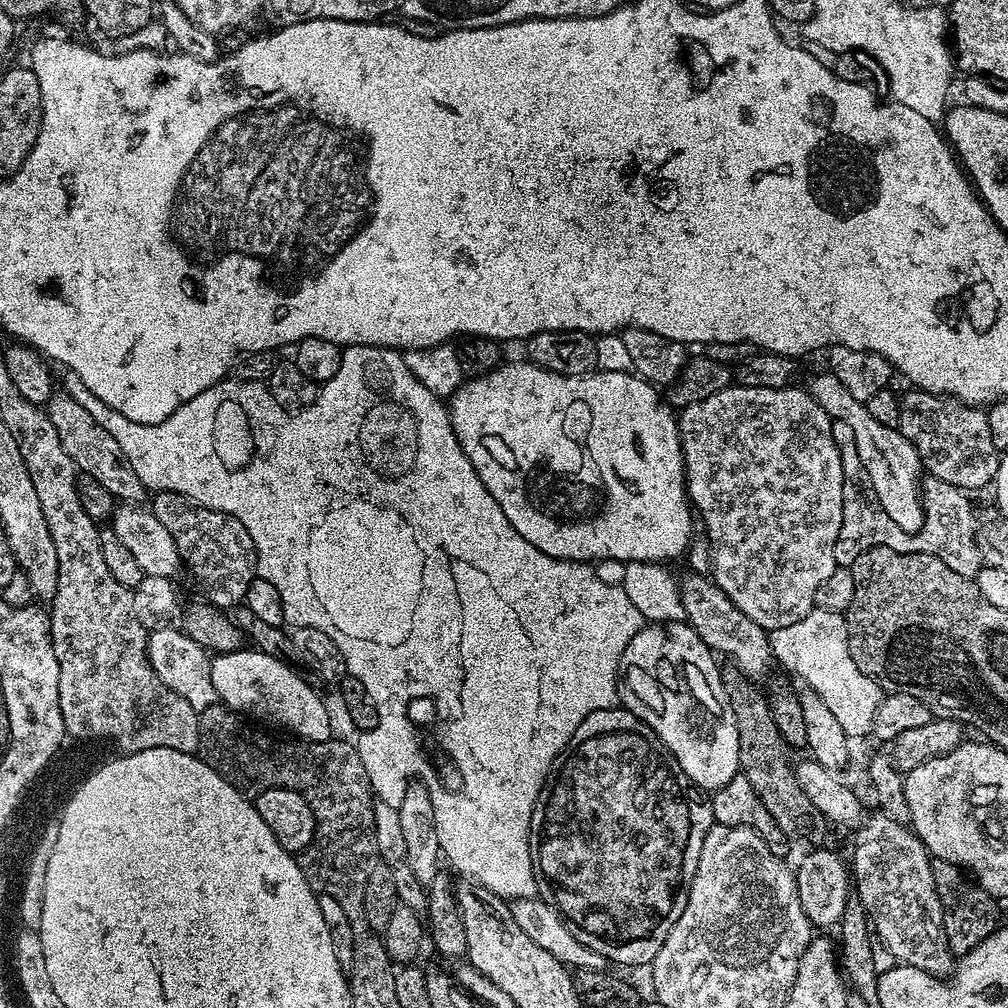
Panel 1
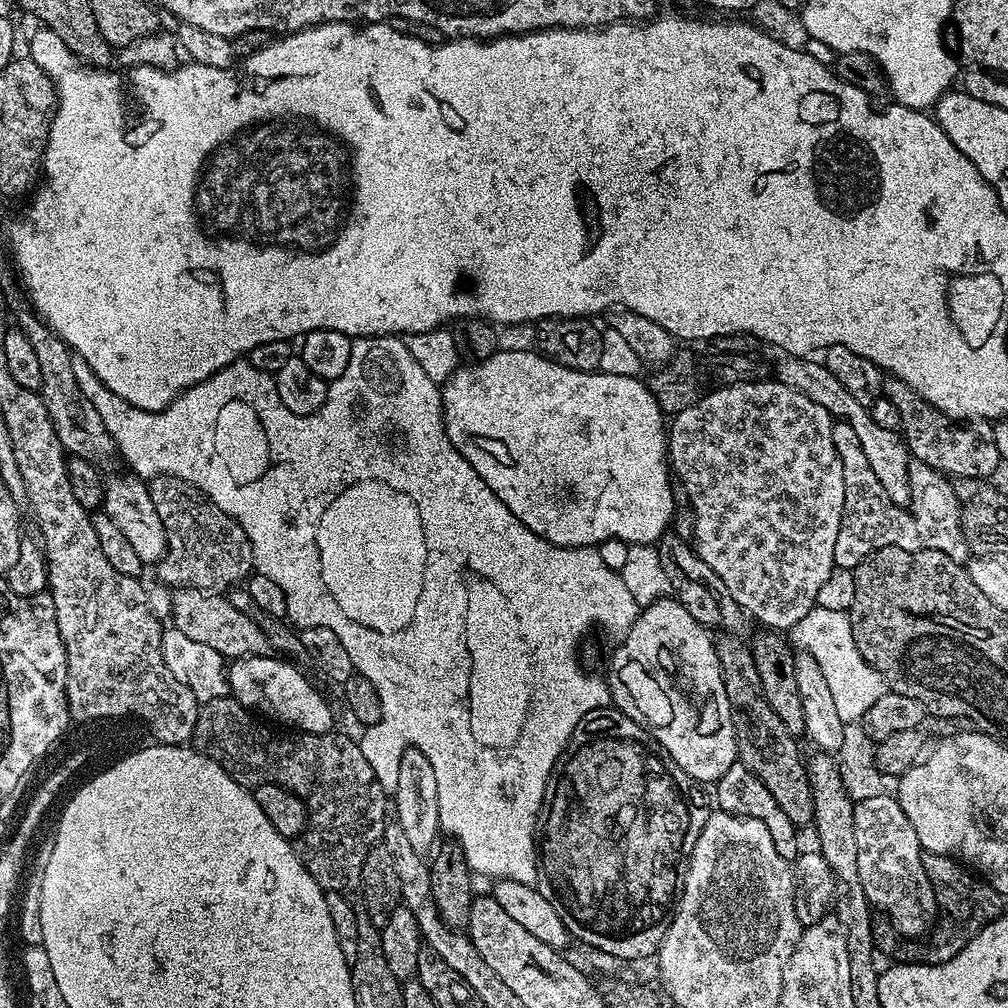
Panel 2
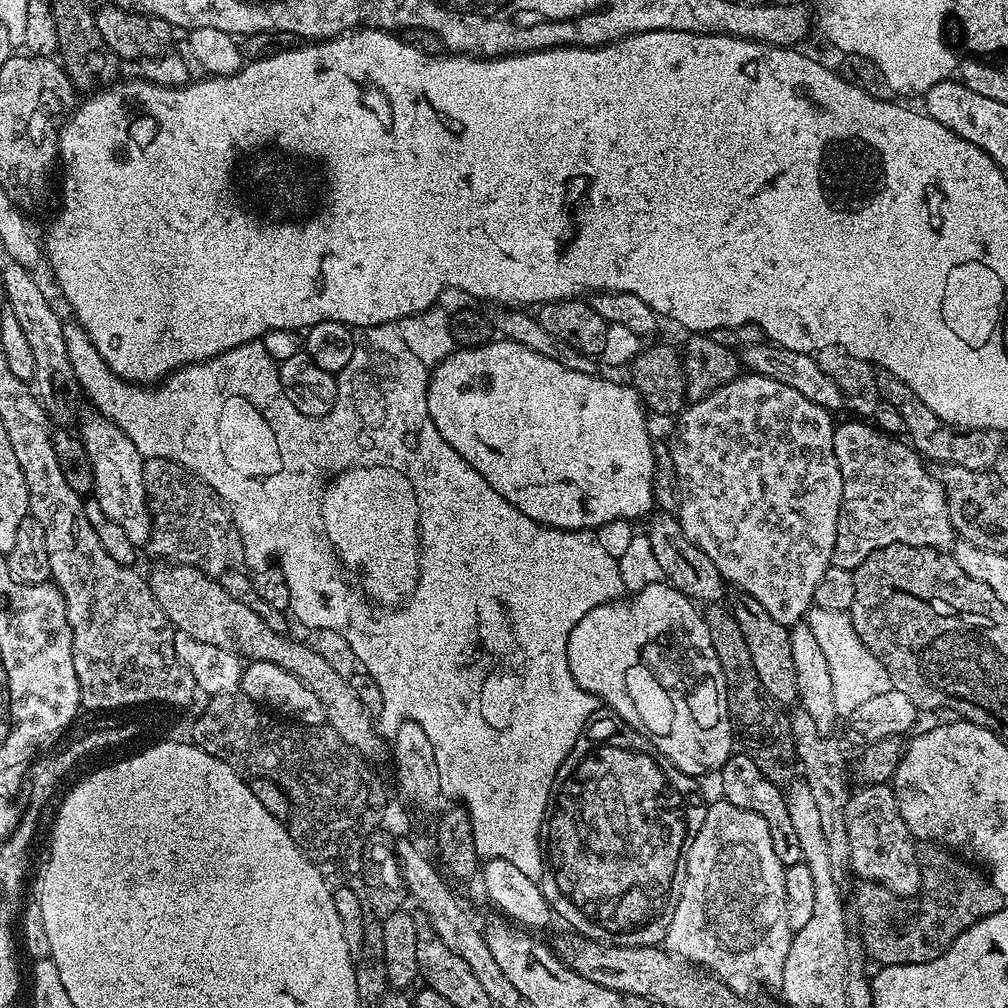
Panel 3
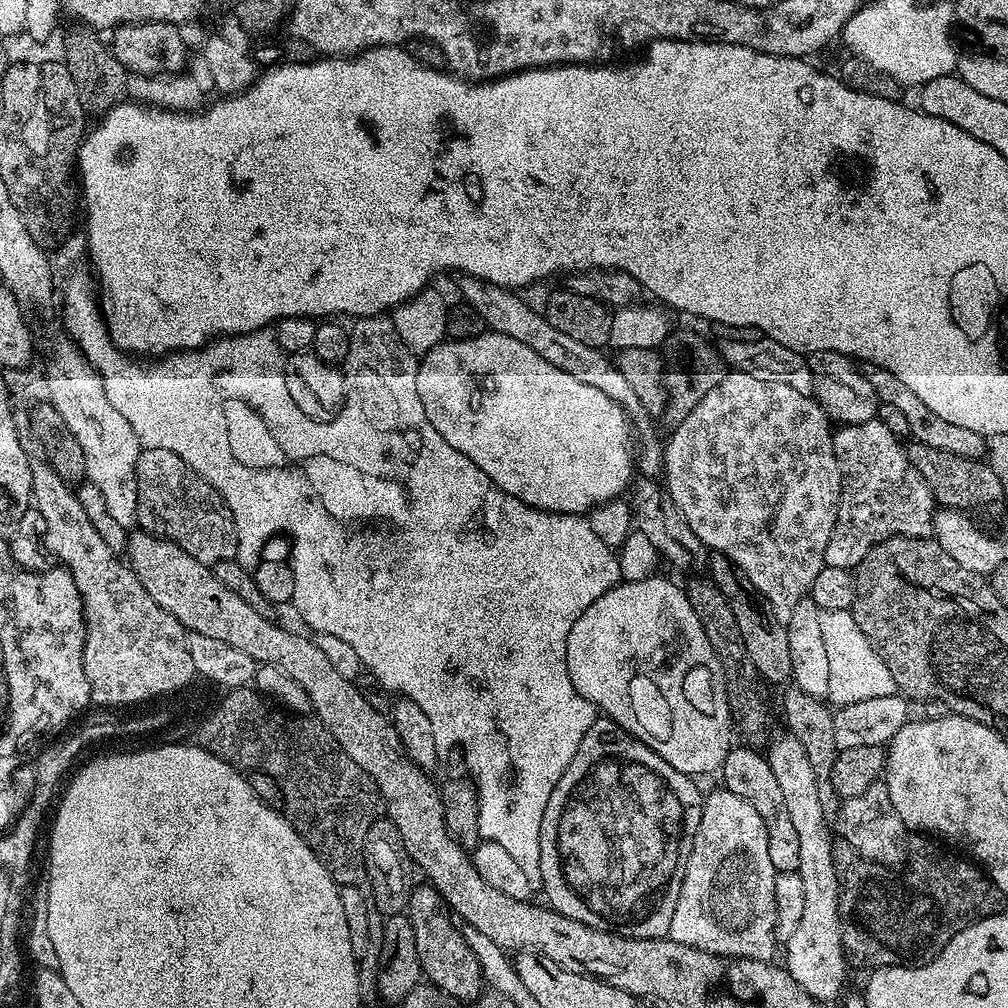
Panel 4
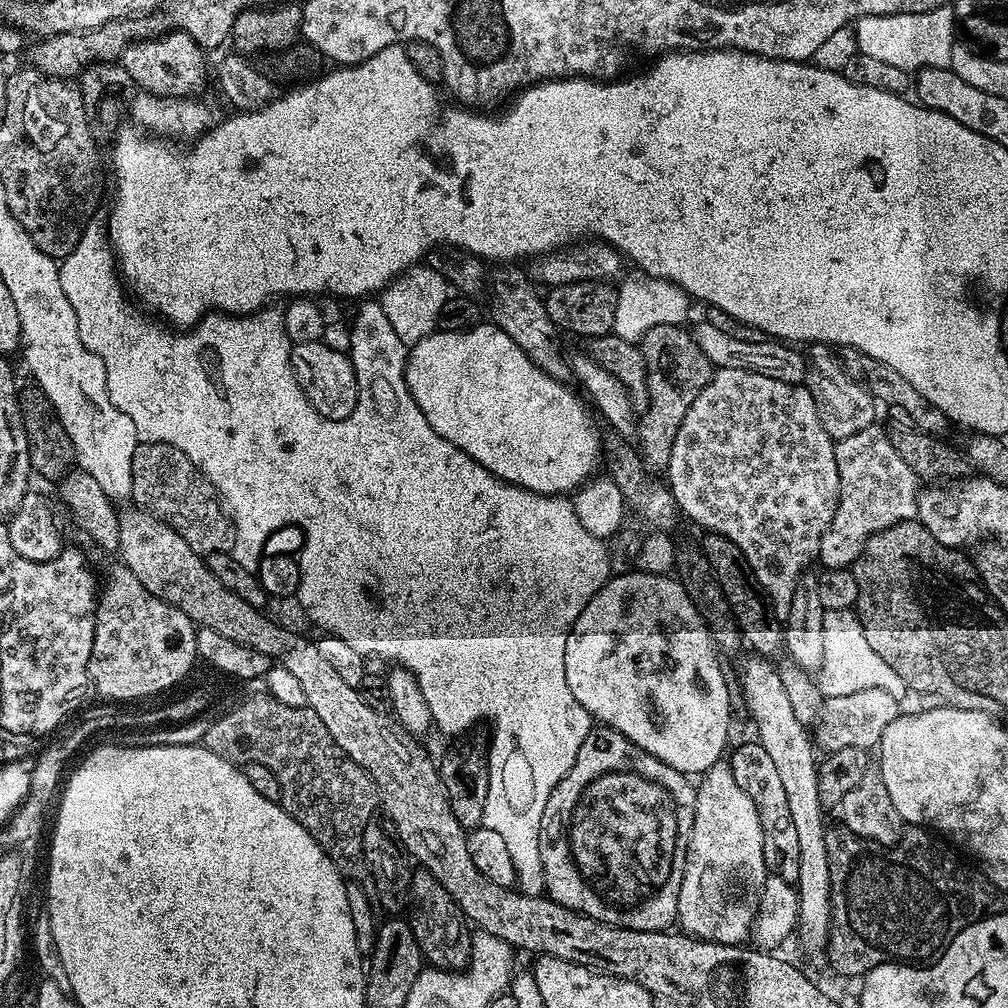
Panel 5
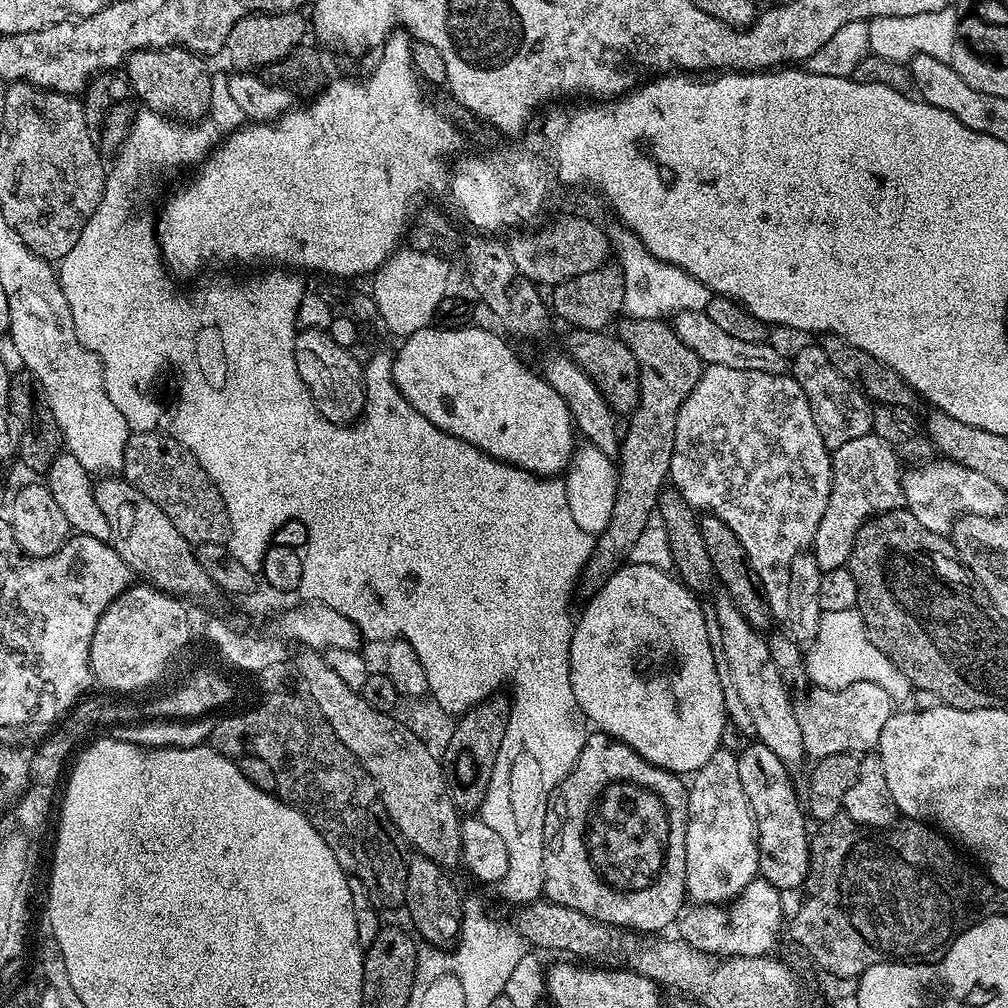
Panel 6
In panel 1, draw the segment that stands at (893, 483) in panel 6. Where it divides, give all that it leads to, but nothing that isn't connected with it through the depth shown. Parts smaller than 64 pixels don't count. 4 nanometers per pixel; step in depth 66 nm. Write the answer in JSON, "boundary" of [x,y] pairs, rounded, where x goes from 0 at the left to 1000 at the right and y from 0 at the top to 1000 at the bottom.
{"boundary":[[[826,417],[825,434],[831,442],[831,450],[835,454],[838,471],[837,493],[835,494],[835,526],[831,530],[831,538],[827,538],[827,558],[831,563],[844,563],[845,559],[851,554],[851,550],[855,550],[864,544],[882,544],[883,546],[891,546],[892,548],[927,550],[931,554],[935,554],[935,558],[938,558],[938,562],[942,562],[942,565],[946,565],[946,569],[954,569],[961,573],[967,573],[972,568],[974,557],[972,555],[972,547],[970,546],[970,538],[968,537],[970,512],[964,509],[964,500],[960,497],[961,489],[957,485],[950,482],[942,482],[942,478],[935,478],[931,474],[918,471],[915,476],[917,520],[911,528],[900,528],[899,526],[895,526],[895,522],[888,520],[883,515],[883,510],[879,510],[879,506],[875,506],[873,499],[863,491],[862,485],[855,475],[857,464],[851,454],[851,446],[847,438],[847,427],[843,427],[843,423],[839,423],[839,419]]]}

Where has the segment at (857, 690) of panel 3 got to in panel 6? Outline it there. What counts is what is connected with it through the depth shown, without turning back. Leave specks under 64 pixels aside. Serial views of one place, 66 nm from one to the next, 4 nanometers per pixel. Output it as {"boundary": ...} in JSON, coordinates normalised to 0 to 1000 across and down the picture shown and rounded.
{"boundary":[[[849,603],[818,607],[813,612],[810,634],[801,640],[798,660],[802,666],[803,676],[809,682],[819,685],[835,685],[847,681],[847,677],[867,677],[883,688],[887,696],[897,694],[907,687],[905,678],[895,669],[895,665],[867,637],[863,637],[857,613]]]}

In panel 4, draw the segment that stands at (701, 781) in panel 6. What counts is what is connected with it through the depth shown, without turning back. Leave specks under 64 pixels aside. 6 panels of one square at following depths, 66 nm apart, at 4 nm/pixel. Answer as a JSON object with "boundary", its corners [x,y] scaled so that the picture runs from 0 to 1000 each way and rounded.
{"boundary":[[[711,781],[711,786],[698,790],[696,812],[679,854],[679,874],[673,887],[669,911],[665,911],[662,932],[688,938],[697,944],[728,952],[765,953],[772,938],[770,911],[770,860],[764,855],[760,839],[760,819],[752,812],[752,804],[740,792],[732,792],[723,782]]]}

